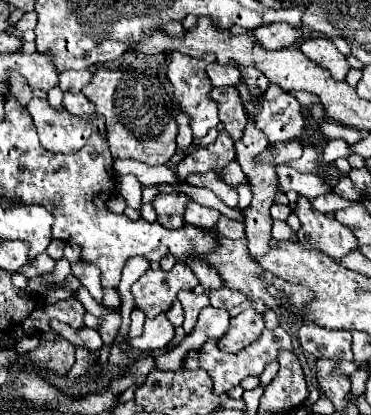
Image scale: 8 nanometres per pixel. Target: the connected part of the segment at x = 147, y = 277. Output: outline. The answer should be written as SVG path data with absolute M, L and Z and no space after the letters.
M176 261L170 271L146 271L132 285L132 295L136 299L136 307L142 309L146 317L156 317L172 307L178 291L194 289L196 285L196 275L186 265Z

